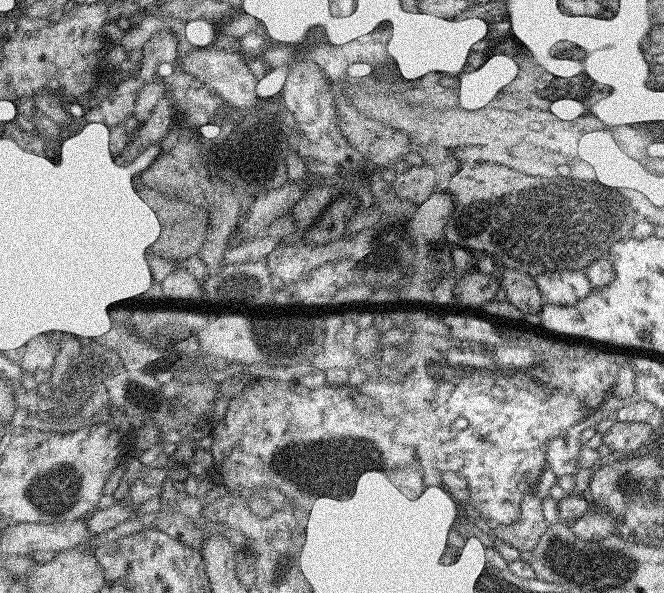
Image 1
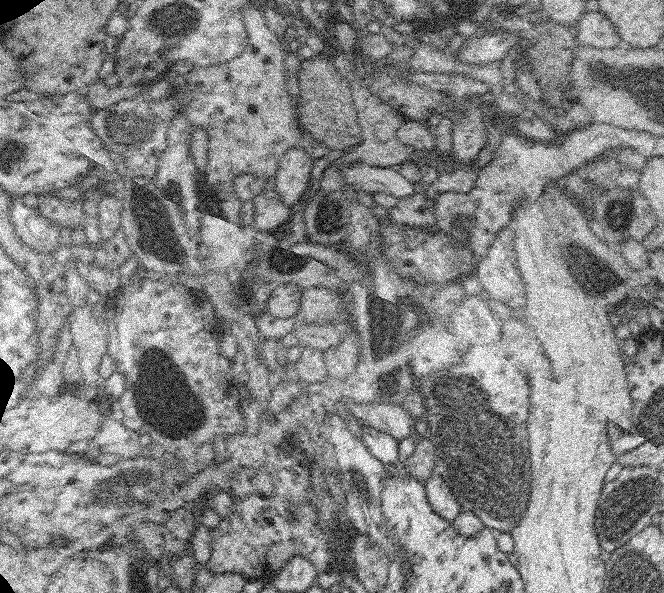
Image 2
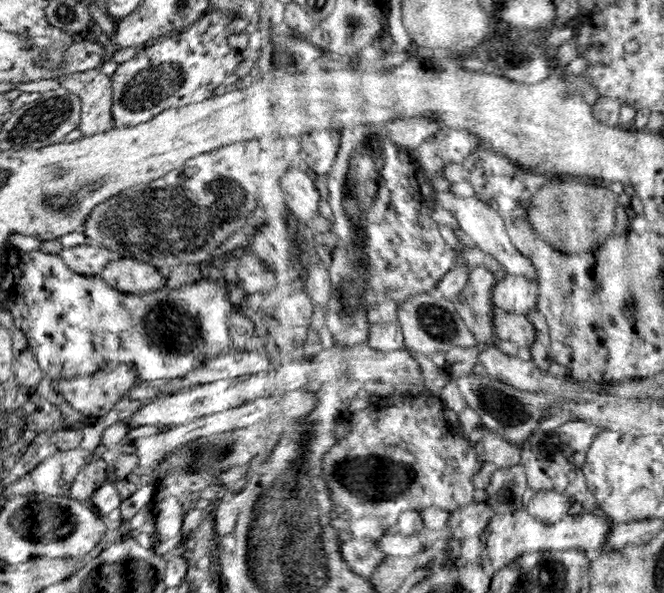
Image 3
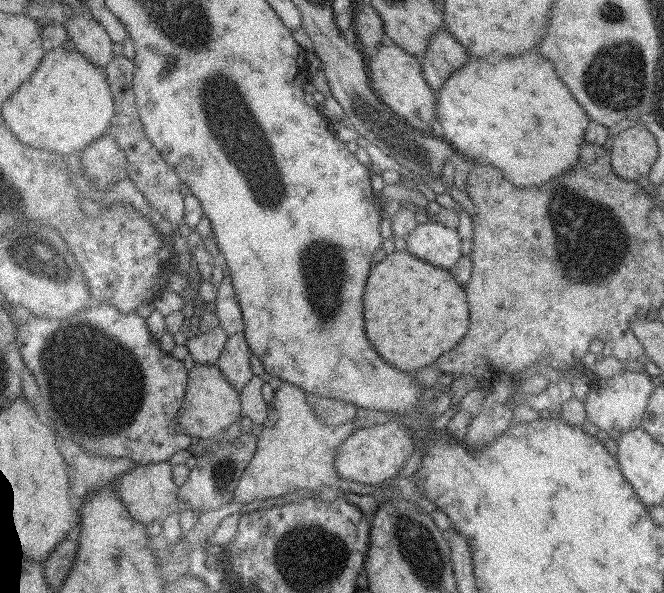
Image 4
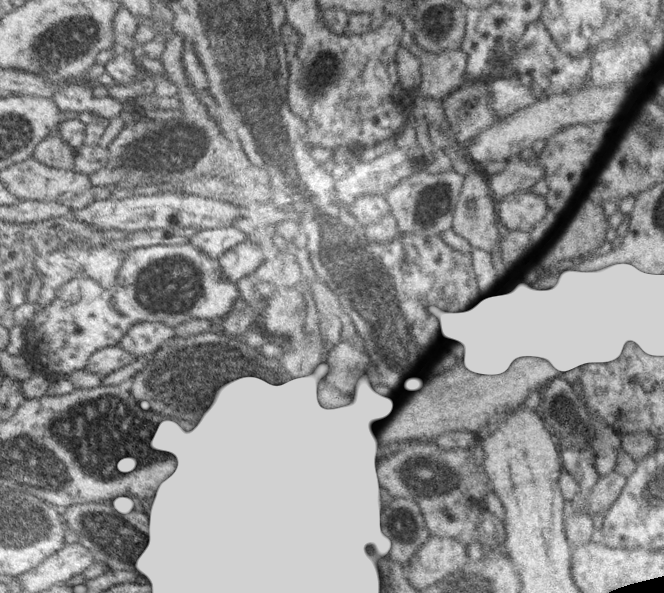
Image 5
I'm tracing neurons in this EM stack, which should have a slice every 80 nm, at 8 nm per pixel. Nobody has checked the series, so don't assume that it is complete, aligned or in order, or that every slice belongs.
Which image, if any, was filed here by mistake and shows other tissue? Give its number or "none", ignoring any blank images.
4

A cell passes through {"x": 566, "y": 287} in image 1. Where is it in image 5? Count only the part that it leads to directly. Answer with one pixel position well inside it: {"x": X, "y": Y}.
{"x": 146, "y": 337}

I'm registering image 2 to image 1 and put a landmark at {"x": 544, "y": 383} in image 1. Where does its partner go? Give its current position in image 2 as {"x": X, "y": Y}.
{"x": 339, "y": 531}

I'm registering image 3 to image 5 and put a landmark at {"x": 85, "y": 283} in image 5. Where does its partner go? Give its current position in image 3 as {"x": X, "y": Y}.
{"x": 89, "y": 350}

